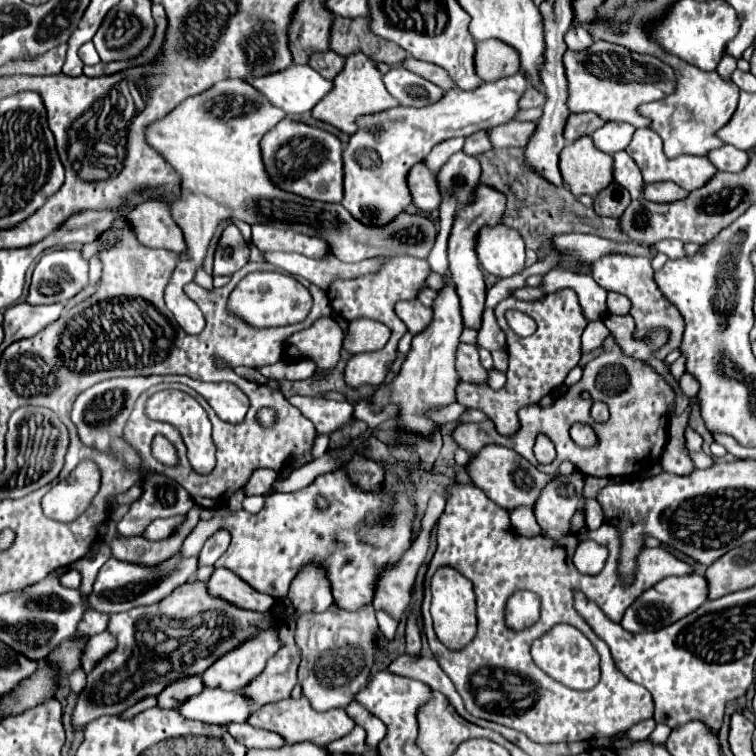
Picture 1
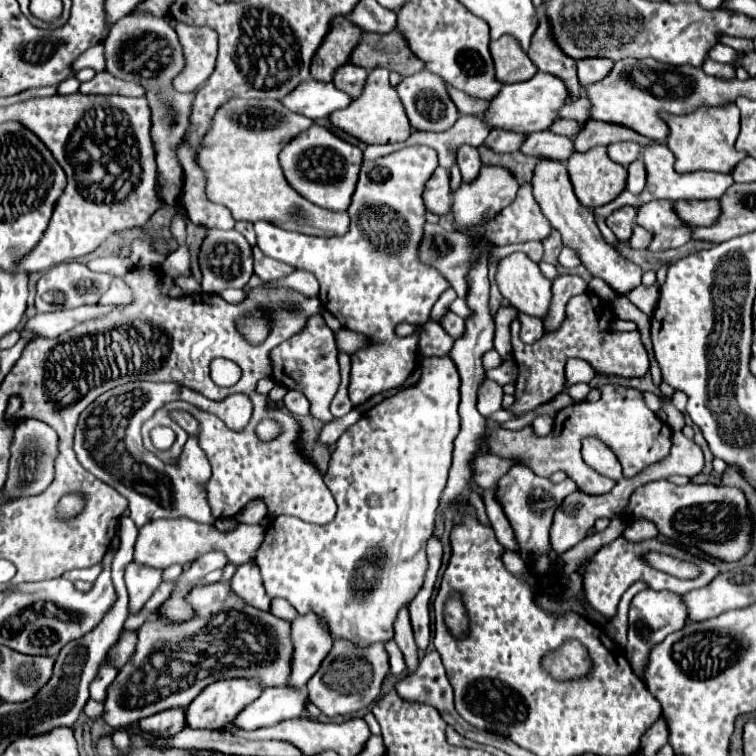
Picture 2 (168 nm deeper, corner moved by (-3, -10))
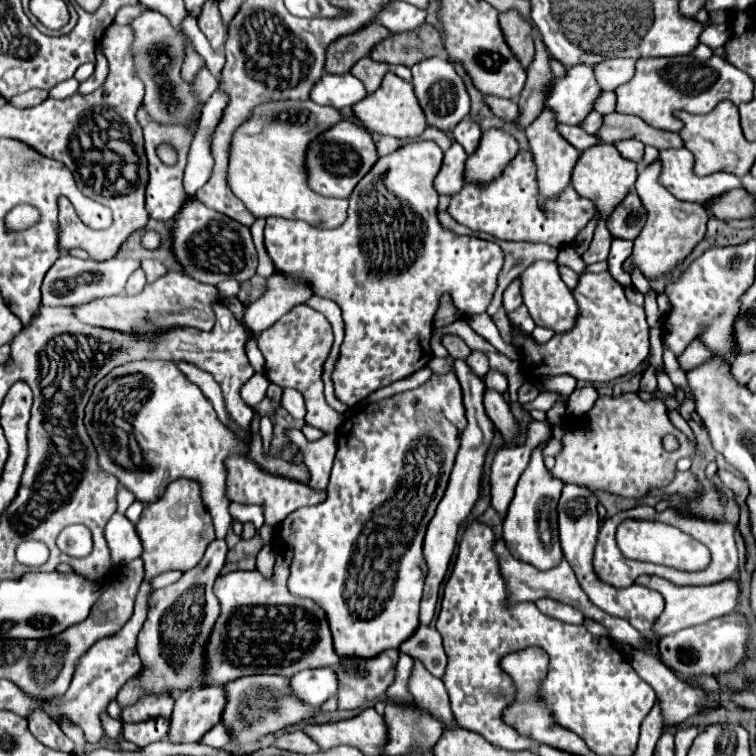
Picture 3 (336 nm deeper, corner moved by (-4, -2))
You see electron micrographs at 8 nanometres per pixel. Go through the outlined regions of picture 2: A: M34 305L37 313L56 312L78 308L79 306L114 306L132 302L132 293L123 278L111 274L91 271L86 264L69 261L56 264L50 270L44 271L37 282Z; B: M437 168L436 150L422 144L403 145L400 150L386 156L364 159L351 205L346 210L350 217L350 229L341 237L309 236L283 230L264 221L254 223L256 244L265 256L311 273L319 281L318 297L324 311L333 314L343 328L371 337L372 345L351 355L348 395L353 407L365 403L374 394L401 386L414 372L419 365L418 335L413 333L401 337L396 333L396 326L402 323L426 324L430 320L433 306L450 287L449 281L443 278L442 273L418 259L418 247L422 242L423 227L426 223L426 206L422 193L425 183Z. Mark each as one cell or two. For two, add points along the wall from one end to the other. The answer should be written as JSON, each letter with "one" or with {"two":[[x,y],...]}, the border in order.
{"A":{"two":[[114,277],[106,291],[96,301],[96,304]]},"B":"one"}

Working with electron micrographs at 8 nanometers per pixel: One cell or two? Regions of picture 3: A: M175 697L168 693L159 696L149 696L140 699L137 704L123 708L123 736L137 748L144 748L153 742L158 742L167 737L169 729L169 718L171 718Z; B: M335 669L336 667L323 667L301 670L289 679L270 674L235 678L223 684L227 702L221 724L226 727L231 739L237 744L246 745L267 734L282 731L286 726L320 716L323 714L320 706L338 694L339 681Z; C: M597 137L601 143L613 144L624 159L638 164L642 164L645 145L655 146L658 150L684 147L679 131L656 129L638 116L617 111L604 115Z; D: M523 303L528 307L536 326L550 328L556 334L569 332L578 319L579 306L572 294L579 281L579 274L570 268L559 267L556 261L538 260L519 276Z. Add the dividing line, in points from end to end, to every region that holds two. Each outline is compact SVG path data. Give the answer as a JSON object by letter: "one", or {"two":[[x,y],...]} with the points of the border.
{"A":{"two":[[168,719],[157,717],[148,718],[145,721],[123,723]]},"B":{"two":[[289,679],[288,684],[291,690],[302,701],[319,707]]},"C":{"two":[[612,143],[621,139],[635,138],[644,145]]},"D":{"two":[[559,267],[558,272],[561,279],[573,290]]}}

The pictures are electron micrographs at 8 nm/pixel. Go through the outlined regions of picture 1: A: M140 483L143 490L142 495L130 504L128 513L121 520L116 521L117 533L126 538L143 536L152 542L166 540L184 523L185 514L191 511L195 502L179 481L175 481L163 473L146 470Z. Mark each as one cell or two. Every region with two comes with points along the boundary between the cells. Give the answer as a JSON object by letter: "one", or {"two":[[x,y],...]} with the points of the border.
{"A":{"two":[[184,515],[157,517],[143,530],[141,535]]}}

